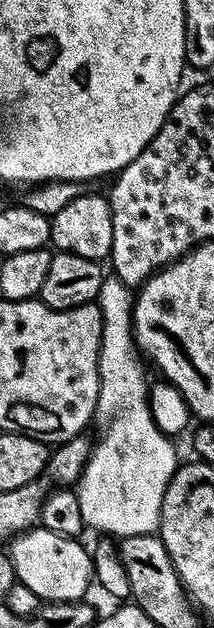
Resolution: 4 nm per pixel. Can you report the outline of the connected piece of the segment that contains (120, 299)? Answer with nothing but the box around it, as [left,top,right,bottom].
[76,274,180,538]

